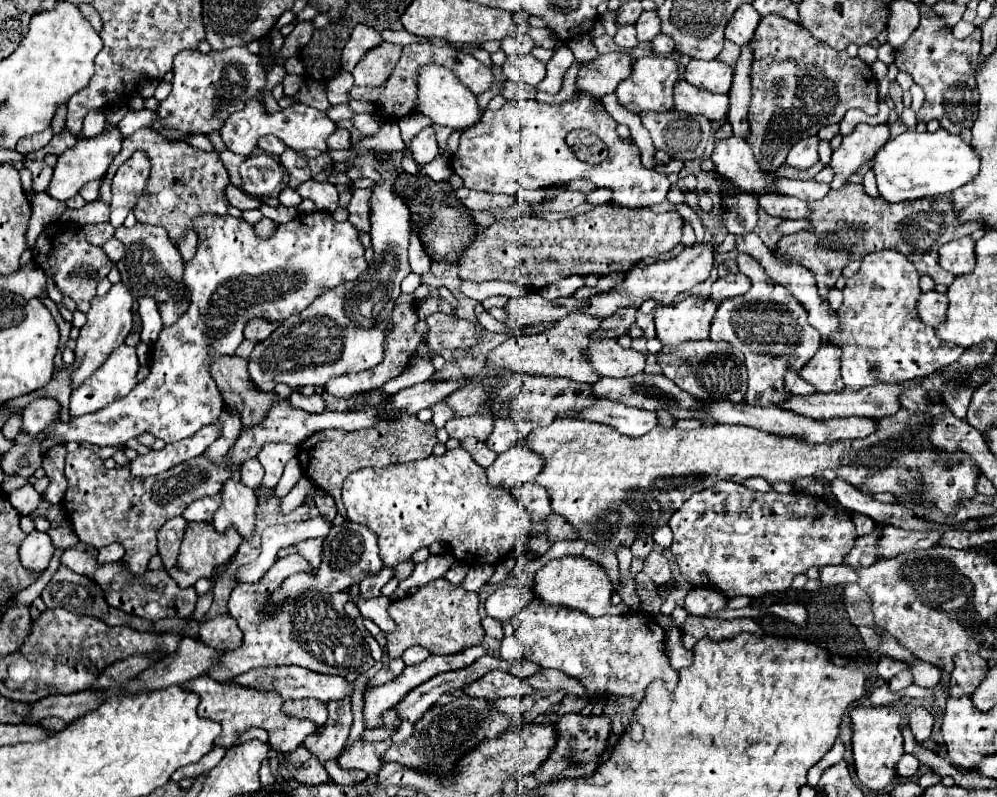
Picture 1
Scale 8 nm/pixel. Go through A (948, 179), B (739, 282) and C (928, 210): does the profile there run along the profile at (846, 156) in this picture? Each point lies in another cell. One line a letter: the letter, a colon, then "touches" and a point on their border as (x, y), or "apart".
A: touches (879, 147)
B: apart
C: touches (837, 188)

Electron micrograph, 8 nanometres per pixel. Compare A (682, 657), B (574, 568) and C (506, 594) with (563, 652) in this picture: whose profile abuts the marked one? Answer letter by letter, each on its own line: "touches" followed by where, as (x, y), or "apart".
A: touches (667, 655)
B: touches (579, 609)
C: touches (521, 609)

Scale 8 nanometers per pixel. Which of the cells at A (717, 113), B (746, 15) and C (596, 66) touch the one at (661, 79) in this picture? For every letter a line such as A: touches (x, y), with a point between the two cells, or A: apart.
A: touches (672, 92)
B: apart
C: touches (627, 77)

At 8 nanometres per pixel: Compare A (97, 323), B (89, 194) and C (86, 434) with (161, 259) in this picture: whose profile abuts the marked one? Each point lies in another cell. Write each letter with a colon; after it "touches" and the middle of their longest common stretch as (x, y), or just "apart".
A: touches (128, 289)
B: apart
C: touches (188, 298)

